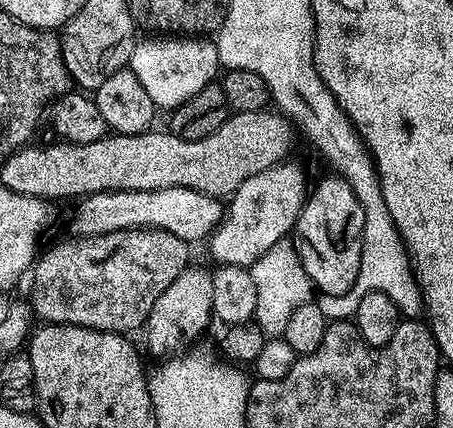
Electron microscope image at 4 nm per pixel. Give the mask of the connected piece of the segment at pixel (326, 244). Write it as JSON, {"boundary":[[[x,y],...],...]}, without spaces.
{"boundary":[[[331,173],[328,179],[310,188],[307,201],[303,205],[303,212],[295,222],[293,242],[299,251],[301,265],[305,265],[305,273],[309,273],[312,284],[320,287],[323,295],[343,295],[357,281],[357,269],[361,265],[361,249],[363,248],[363,230],[365,229],[365,209],[361,201],[355,196],[346,179]]]}

